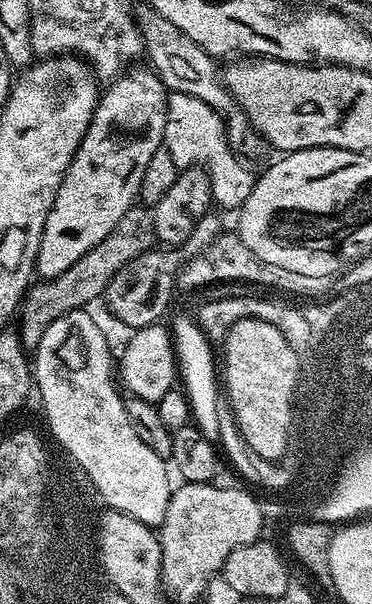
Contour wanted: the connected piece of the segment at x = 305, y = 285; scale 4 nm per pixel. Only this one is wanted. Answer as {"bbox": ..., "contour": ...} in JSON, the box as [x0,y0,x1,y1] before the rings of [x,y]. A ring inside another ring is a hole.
{"bbox":[175,232,328,294],"contour":[[[234,232],[232,234],[221,233],[203,255],[192,259],[186,266],[182,267],[180,273],[176,275],[175,285],[179,289],[197,288],[200,290],[217,283],[235,282],[262,284],[292,294],[318,294],[328,287],[328,280],[324,278],[312,280],[312,278],[296,276],[296,274],[290,274],[290,272],[284,272],[276,266],[271,266],[270,263],[258,257],[254,250],[247,249],[246,244]]]}

